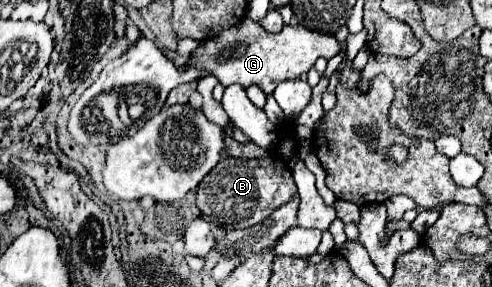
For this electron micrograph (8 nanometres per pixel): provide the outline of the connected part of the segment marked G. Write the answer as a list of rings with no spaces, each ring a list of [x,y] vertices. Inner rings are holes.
[[[243,19],[239,25],[221,31],[199,43],[193,51],[191,67],[197,71],[207,71],[219,79],[221,85],[229,87],[239,83],[243,87],[259,85],[265,95],[273,93],[281,81],[297,79],[307,73],[319,57],[331,59],[339,51],[339,43],[333,35],[313,33],[303,25],[285,25],[279,33],[269,33],[251,19]]]

